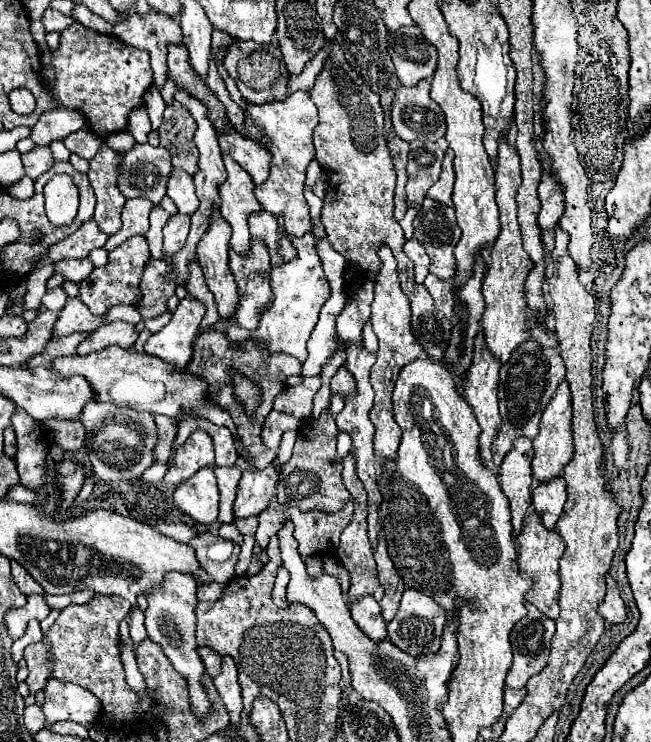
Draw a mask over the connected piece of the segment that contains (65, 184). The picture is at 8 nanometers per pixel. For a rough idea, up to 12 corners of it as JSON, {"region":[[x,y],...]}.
{"region":[[70,175],[44,185],[45,212],[52,224],[68,225],[79,207]]}

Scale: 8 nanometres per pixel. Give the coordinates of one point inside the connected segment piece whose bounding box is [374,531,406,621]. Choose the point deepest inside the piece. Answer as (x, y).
(392, 582)

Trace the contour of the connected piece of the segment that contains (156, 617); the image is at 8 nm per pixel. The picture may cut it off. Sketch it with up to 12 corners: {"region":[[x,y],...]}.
{"region":[[166,573],[150,589],[146,631],[186,677],[198,717],[210,703],[196,655],[196,581]]}

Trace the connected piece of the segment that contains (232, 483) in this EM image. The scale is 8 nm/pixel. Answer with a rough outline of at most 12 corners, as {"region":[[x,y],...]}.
{"region":[[216,467],[220,523],[232,523],[242,477],[238,467]]}

